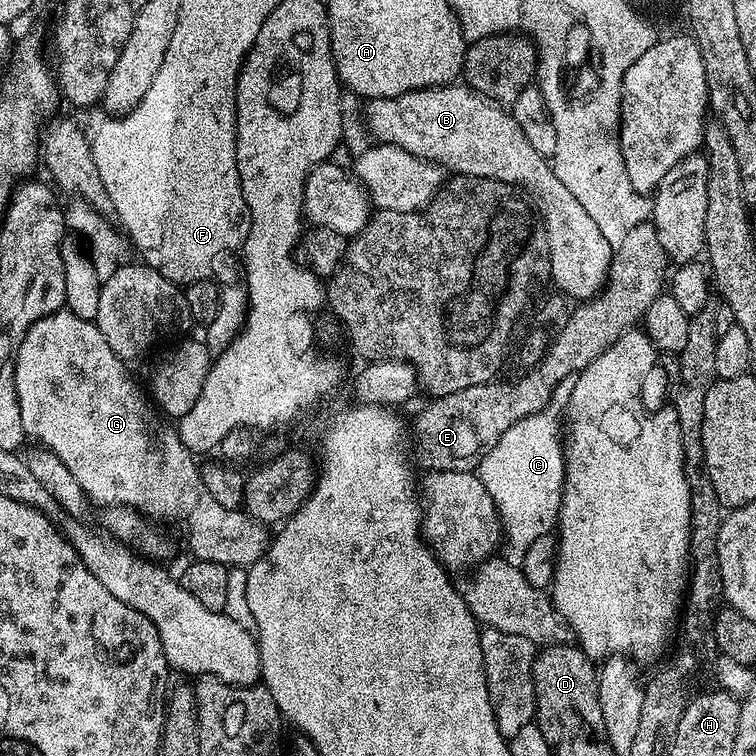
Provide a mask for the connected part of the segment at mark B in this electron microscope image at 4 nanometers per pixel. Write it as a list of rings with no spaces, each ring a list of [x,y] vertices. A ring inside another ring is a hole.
[[[460,82],[439,88],[420,88],[416,92],[391,96],[385,100],[369,99],[367,104],[368,131],[379,143],[398,146],[418,158],[429,160],[431,164],[439,164],[449,173],[506,182],[527,193],[542,221],[542,236],[544,232],[548,239],[548,264],[552,267],[552,280],[561,288],[559,291],[565,297],[573,296],[576,302],[590,300],[607,284],[614,248],[599,232],[598,226],[578,199],[574,198],[574,194],[566,190],[561,179],[555,176],[549,157],[538,154],[538,150],[530,146],[530,138],[526,138],[522,126],[518,126],[511,111],[492,103]]]

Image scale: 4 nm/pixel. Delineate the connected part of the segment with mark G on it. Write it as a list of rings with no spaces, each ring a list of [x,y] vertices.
[[[67,310],[51,312],[50,315],[33,322],[24,332],[24,337],[16,345],[15,363],[14,386],[17,388],[18,407],[21,411],[22,426],[25,433],[31,439],[33,436],[40,443],[37,445],[41,449],[53,452],[64,463],[66,470],[70,470],[70,474],[74,474],[74,478],[78,478],[78,486],[82,486],[84,495],[88,497],[93,505],[119,506],[135,510],[139,515],[152,522],[165,520],[168,524],[181,524],[184,527],[184,536],[188,539],[188,548],[193,552],[191,555],[198,560],[218,562],[232,568],[244,568],[253,564],[258,558],[262,558],[262,554],[267,550],[270,543],[269,529],[243,510],[226,510],[226,506],[218,506],[218,502],[214,502],[214,498],[210,498],[210,494],[204,491],[201,487],[197,457],[188,449],[187,443],[183,439],[180,441],[179,434],[168,425],[171,423],[153,407],[145,389],[143,392],[136,385],[135,378],[128,373],[129,365],[117,358],[114,350],[110,350],[110,342],[106,342],[106,338],[102,338],[102,330],[96,323],[76,317],[74,313]]]

